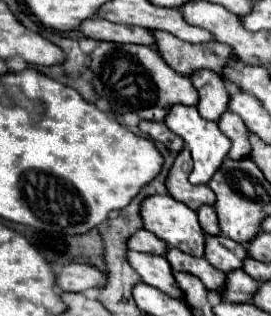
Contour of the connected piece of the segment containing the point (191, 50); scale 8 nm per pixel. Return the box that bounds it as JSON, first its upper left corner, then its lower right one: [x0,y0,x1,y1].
[153,31,235,77]

